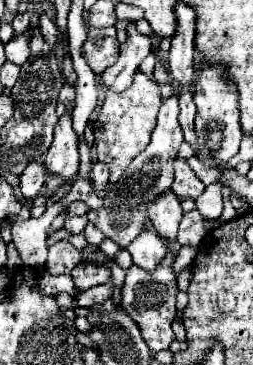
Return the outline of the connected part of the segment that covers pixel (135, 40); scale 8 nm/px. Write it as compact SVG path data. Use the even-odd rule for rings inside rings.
M133 22L125 30L127 30L127 42L119 46L119 60L113 66L109 66L101 76L101 84L107 90L113 88L117 92L123 92L125 88L129 88L139 68L139 62L153 48L151 36L143 36L141 32L137 32Z

